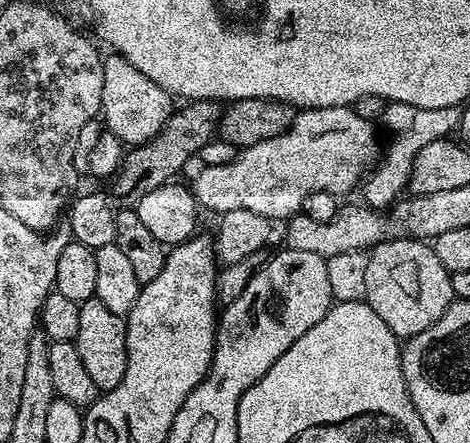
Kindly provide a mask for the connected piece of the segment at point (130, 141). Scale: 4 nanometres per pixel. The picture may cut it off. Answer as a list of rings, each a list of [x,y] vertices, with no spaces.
[[[119,54],[104,57],[100,115],[103,117],[104,127],[117,135],[126,146],[142,144],[155,138],[155,134],[159,134],[159,130],[174,110],[174,97],[170,96],[167,90],[163,90],[163,86],[151,82],[147,74],[131,66],[127,58]]]

